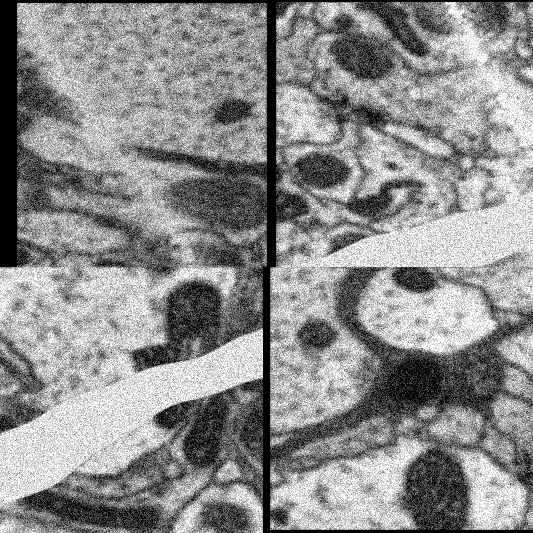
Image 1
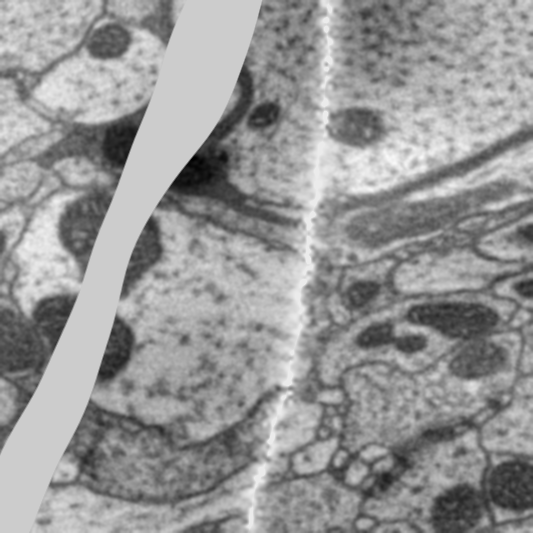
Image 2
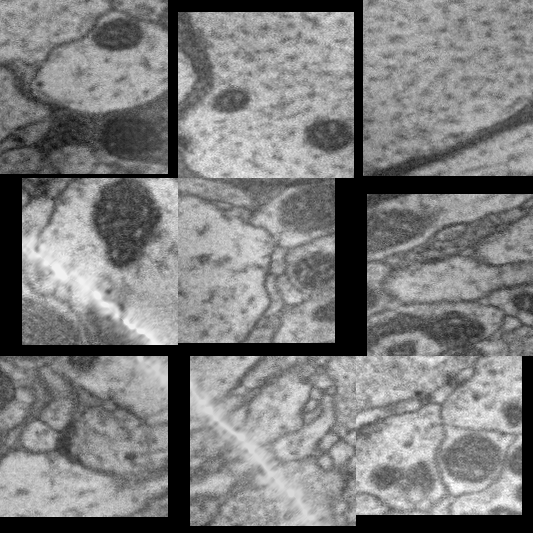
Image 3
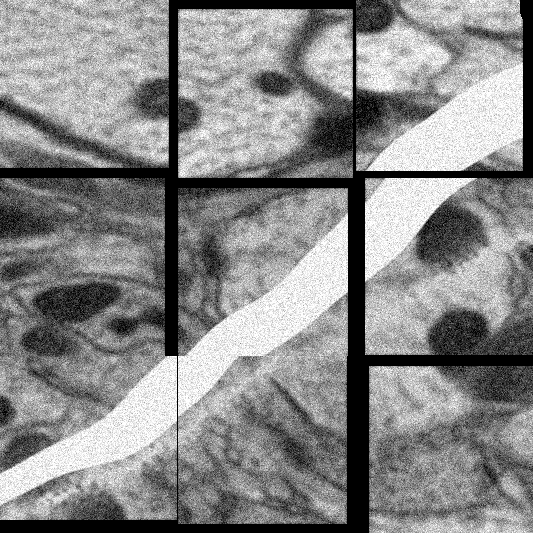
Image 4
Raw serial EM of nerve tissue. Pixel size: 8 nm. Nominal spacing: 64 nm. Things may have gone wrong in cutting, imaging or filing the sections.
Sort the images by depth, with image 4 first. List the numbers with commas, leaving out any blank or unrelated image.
4, 2, 3, 1

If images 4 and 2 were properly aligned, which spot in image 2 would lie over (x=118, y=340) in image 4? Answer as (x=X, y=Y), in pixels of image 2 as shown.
(x=411, y=360)

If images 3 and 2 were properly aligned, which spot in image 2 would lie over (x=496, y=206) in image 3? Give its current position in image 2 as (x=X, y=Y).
(x=513, y=198)

